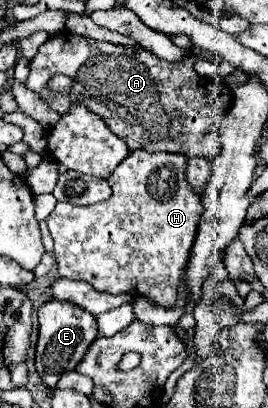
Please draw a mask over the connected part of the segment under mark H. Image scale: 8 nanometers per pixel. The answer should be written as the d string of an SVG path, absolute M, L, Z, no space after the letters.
M139 149L129 153L129 157L125 157L107 179L113 189L111 199L89 207L57 203L53 213L47 217L47 227L55 243L53 253L59 275L85 281L93 289L109 295L143 295L163 307L173 307L179 295L179 285L185 279L185 269L197 235L197 223L203 215L203 203L189 187L185 167L187 159L179 153L147 153Z

